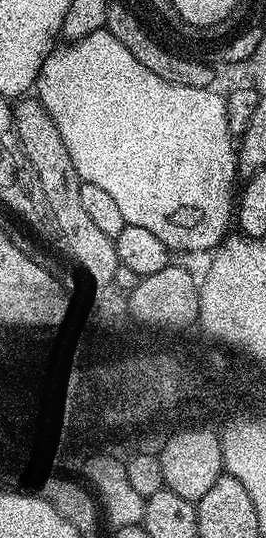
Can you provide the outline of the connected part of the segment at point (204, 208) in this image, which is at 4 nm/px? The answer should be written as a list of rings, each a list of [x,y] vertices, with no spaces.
[[[104,31],[92,32],[85,38],[60,44],[48,55],[48,59],[42,64],[42,68],[36,77],[34,87],[35,97],[44,106],[44,111],[54,120],[66,148],[70,152],[70,160],[74,160],[76,176],[81,182],[98,184],[98,188],[104,189],[118,204],[122,212],[122,220],[129,226],[147,228],[154,232],[162,244],[166,244],[169,251],[213,251],[213,247],[220,243],[228,224],[231,225],[234,216],[234,178],[237,179],[237,155],[234,143],[234,135],[229,132],[229,121],[226,120],[225,97],[211,90],[209,87],[190,88],[189,86],[173,86],[169,82],[161,84],[157,78],[153,78],[147,70],[132,61],[128,51]]]

